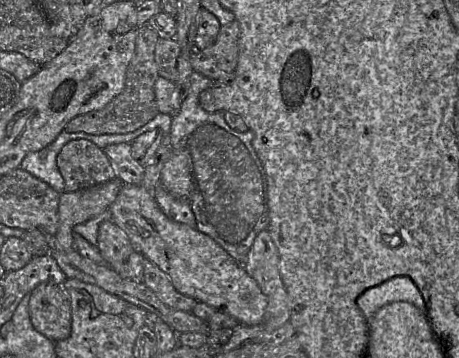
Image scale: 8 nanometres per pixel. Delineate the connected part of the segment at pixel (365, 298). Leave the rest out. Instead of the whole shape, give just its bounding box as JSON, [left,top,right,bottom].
[357,276,425,322]

